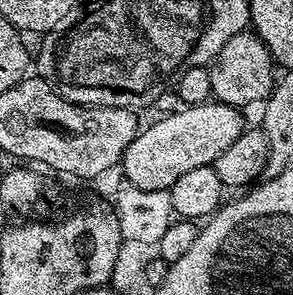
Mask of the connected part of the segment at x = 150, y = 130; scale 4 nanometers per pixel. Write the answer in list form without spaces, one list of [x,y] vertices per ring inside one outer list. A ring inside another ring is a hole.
[[[209,99],[202,105],[189,105],[177,113],[161,116],[160,121],[148,125],[137,132],[136,137],[126,147],[122,170],[123,180],[134,187],[142,187],[146,191],[155,189],[171,189],[174,183],[186,171],[194,171],[194,167],[212,165],[242,135],[246,122],[239,108],[224,105],[218,100]]]

